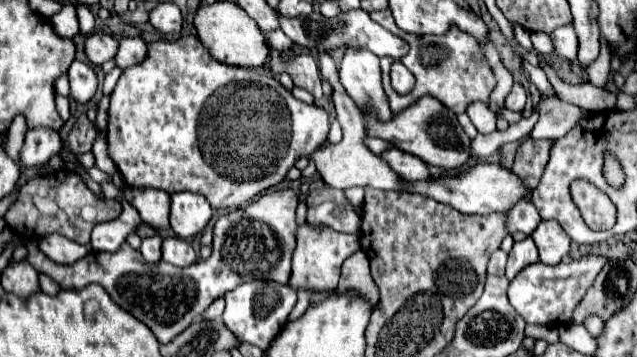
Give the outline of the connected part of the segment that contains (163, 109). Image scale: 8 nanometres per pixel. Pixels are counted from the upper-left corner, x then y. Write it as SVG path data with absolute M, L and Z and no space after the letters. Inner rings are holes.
M195 35L177 41L153 41L147 57L125 69L111 93L109 157L127 187L155 187L167 193L201 193L213 209L245 205L251 197L281 183L299 157L311 157L329 139L329 113L291 95L261 69L241 69L217 63Z

